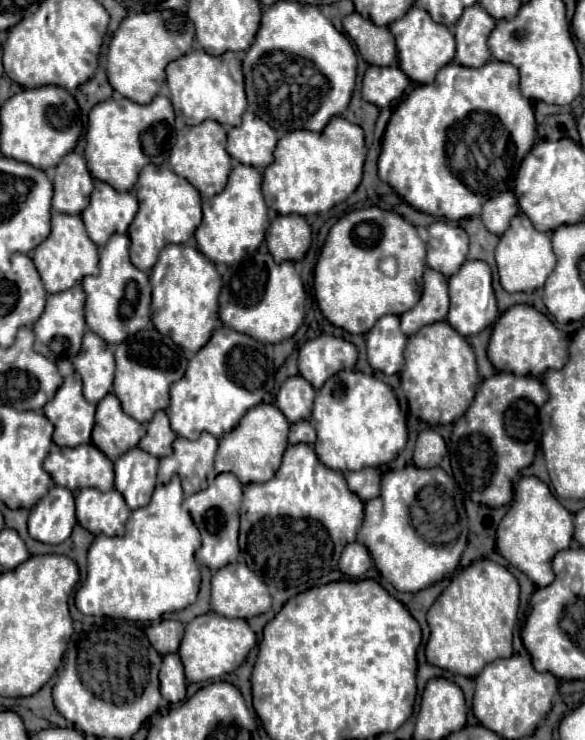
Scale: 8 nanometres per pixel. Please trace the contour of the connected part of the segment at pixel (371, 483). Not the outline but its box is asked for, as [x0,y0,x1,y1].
[346,467,380,501]

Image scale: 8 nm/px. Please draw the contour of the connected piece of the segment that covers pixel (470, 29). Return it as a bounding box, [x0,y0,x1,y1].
[454,5,496,67]

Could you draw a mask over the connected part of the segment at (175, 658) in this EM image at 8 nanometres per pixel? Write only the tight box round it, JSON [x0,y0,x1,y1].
[160,653,186,705]

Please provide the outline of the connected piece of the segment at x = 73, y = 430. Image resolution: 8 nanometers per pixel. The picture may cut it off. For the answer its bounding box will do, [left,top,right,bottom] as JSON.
[44,371,96,447]

